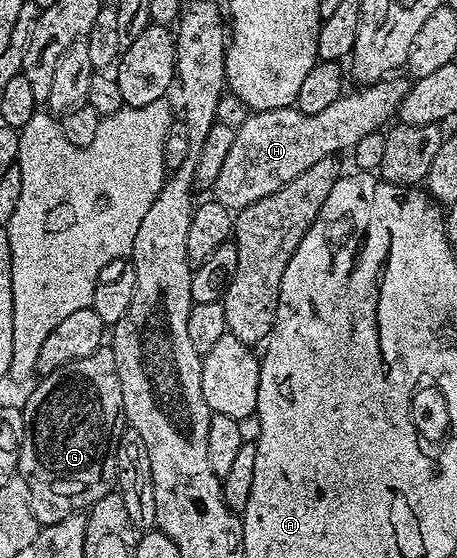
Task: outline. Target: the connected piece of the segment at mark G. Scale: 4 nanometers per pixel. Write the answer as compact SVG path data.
M102 346L98 350L94 350L94 354L90 354L86 358L78 358L74 362L54 370L49 376L43 377L39 382L41 384L29 394L28 401L22 404L24 421L26 422L26 434L22 438L22 454L20 455L18 475L26 482L26 486L30 486L30 510L34 510L34 518L43 526L61 522L62 518L66 518L67 515L87 509L95 500L102 498L110 490L108 479L113 479L114 465L117 463L114 451L114 433L117 431L116 419L121 419L124 403L122 402L122 382L118 378L118 366L111 347L108 346Z

